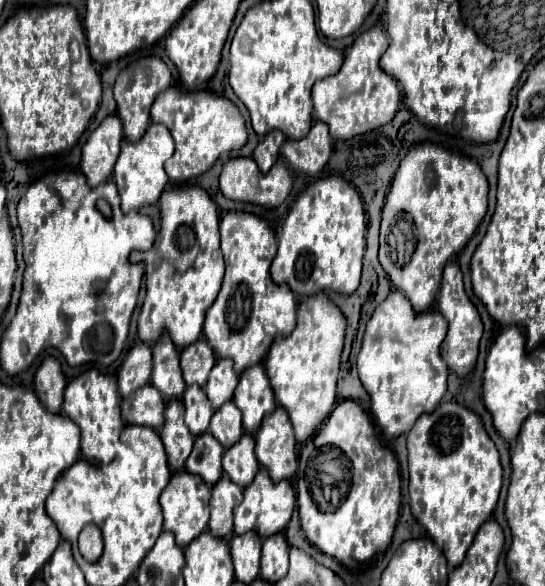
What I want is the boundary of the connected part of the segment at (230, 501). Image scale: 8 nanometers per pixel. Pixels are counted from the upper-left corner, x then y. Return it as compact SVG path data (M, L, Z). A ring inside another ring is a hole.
M222 474L220 482L212 486L212 498L210 498L210 532L216 536L230 538L232 534L232 518L234 508L242 502L242 488L236 486L226 474Z

